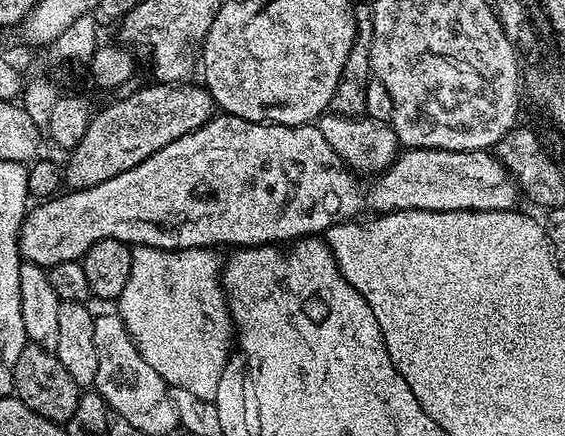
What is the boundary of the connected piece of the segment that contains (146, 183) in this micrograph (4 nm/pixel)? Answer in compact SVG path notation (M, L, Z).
M226 113L216 114L201 129L193 133L185 133L185 137L177 137L177 141L169 141L165 149L157 149L141 165L129 169L125 173L117 173L117 177L109 177L109 181L98 183L95 187L80 187L68 190L58 197L40 202L32 206L23 217L23 224L19 230L19 254L26 262L35 263L39 267L49 269L53 265L61 265L65 261L82 260L83 255L97 241L116 239L128 245L136 247L156 247L166 251L184 251L194 247L206 247L208 249L220 249L228 243L228 248L238 249L241 247L261 247L264 245L283 245L288 241L302 239L304 237L315 237L325 233L334 223L354 220L363 210L368 207L371 213L386 213L389 211L418 211L420 213L483 213L479 211L511 211L518 203L521 203L521 192L518 183L512 179L511 174L503 168L500 159L496 159L490 150L486 151L442 151L441 149L425 149L424 147L413 147L400 150L386 171L376 174L370 180L367 192L359 188L356 172L352 171L346 163L333 153L333 145L325 141L318 126L304 125L301 127L286 127L276 123L254 123L245 121L236 115Z

